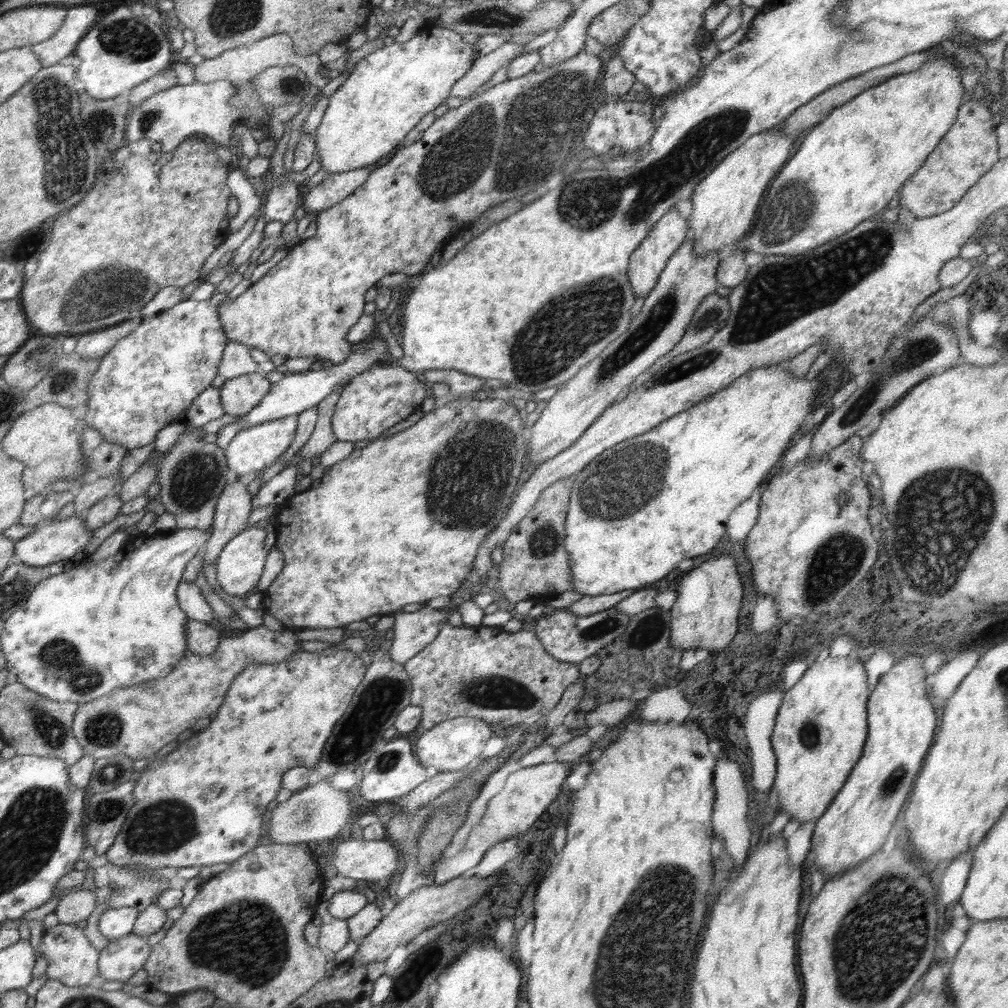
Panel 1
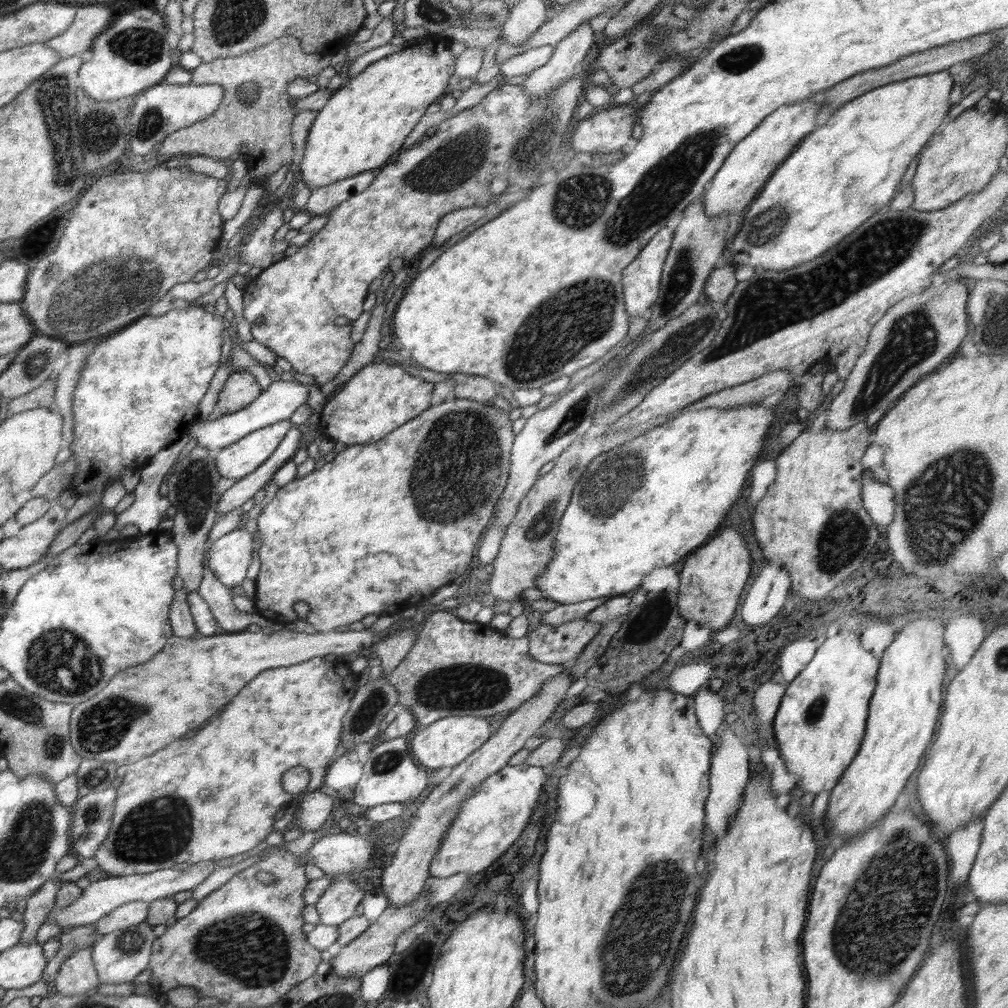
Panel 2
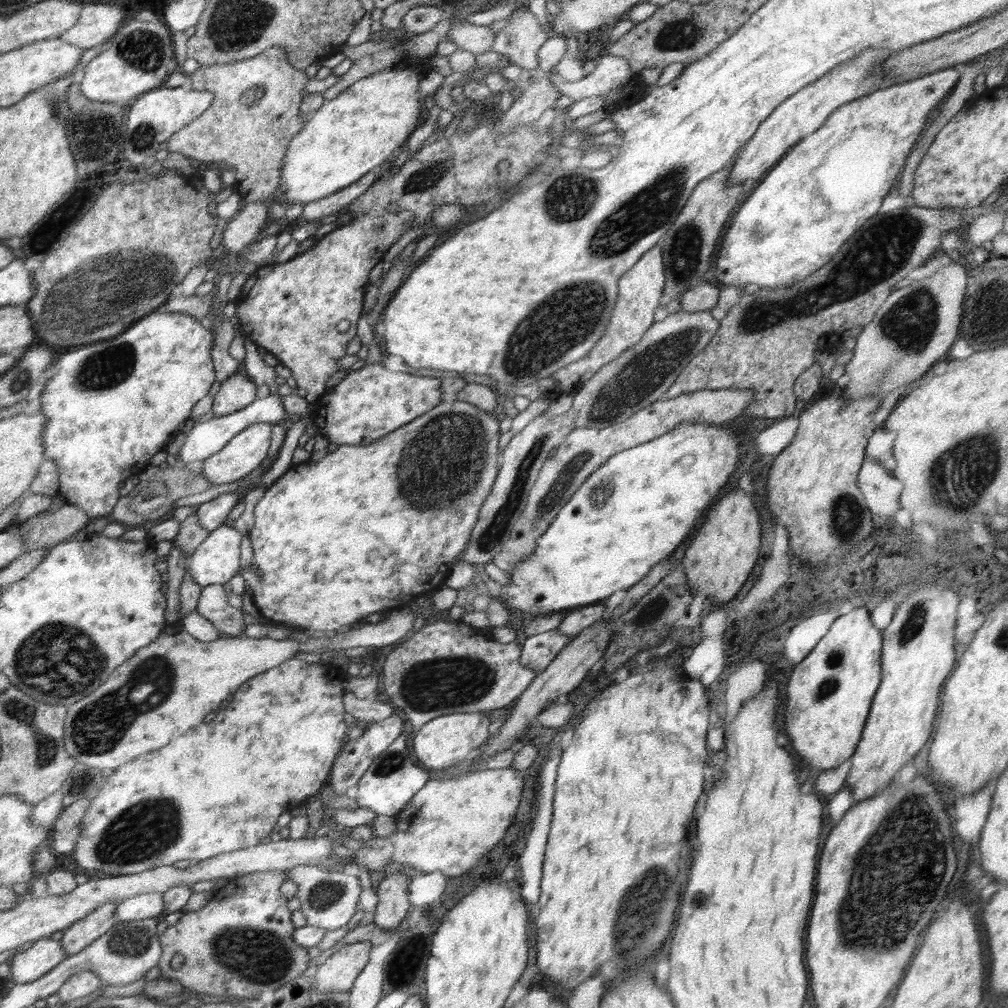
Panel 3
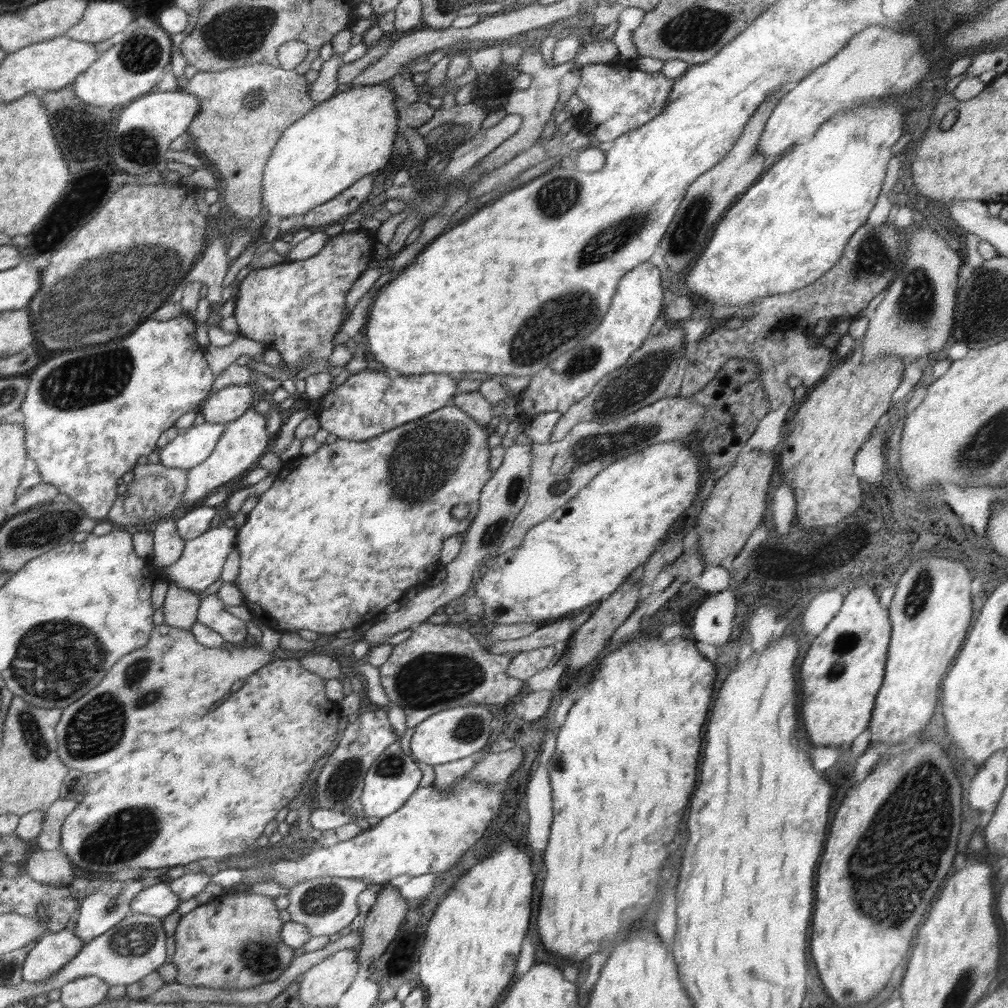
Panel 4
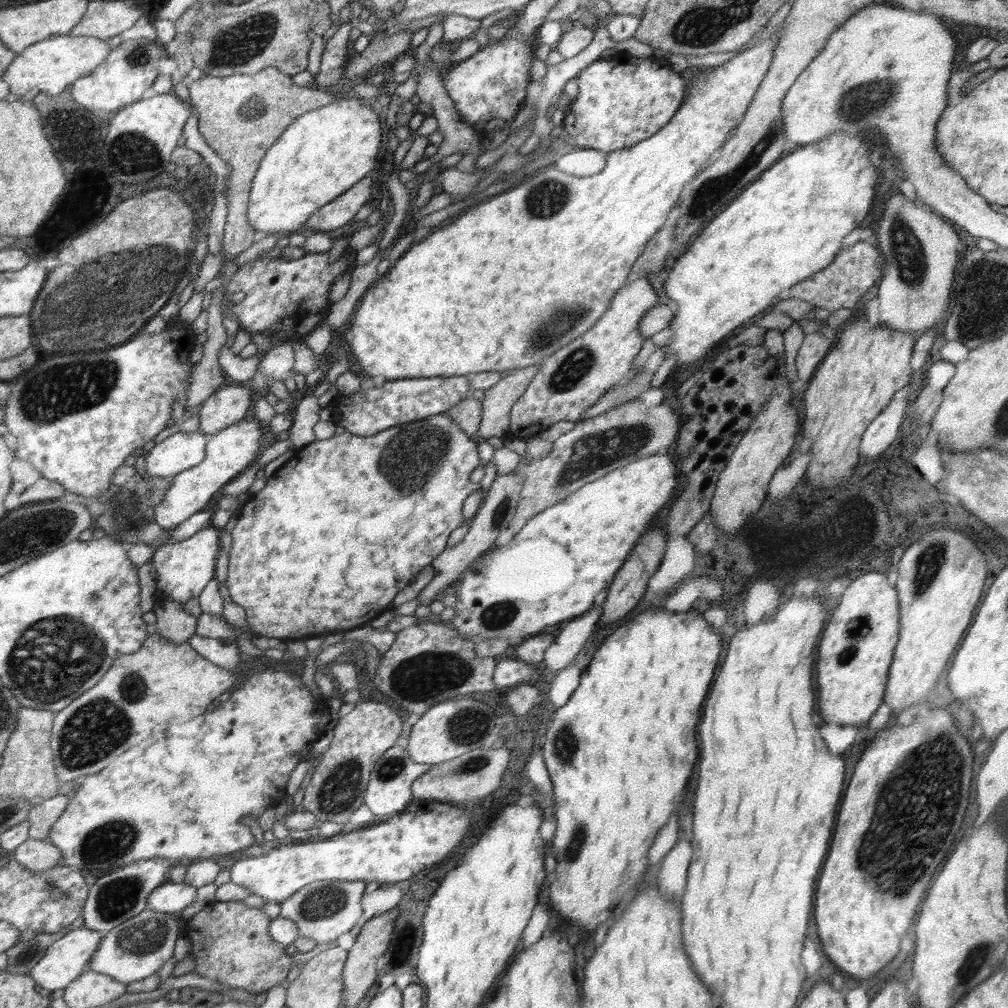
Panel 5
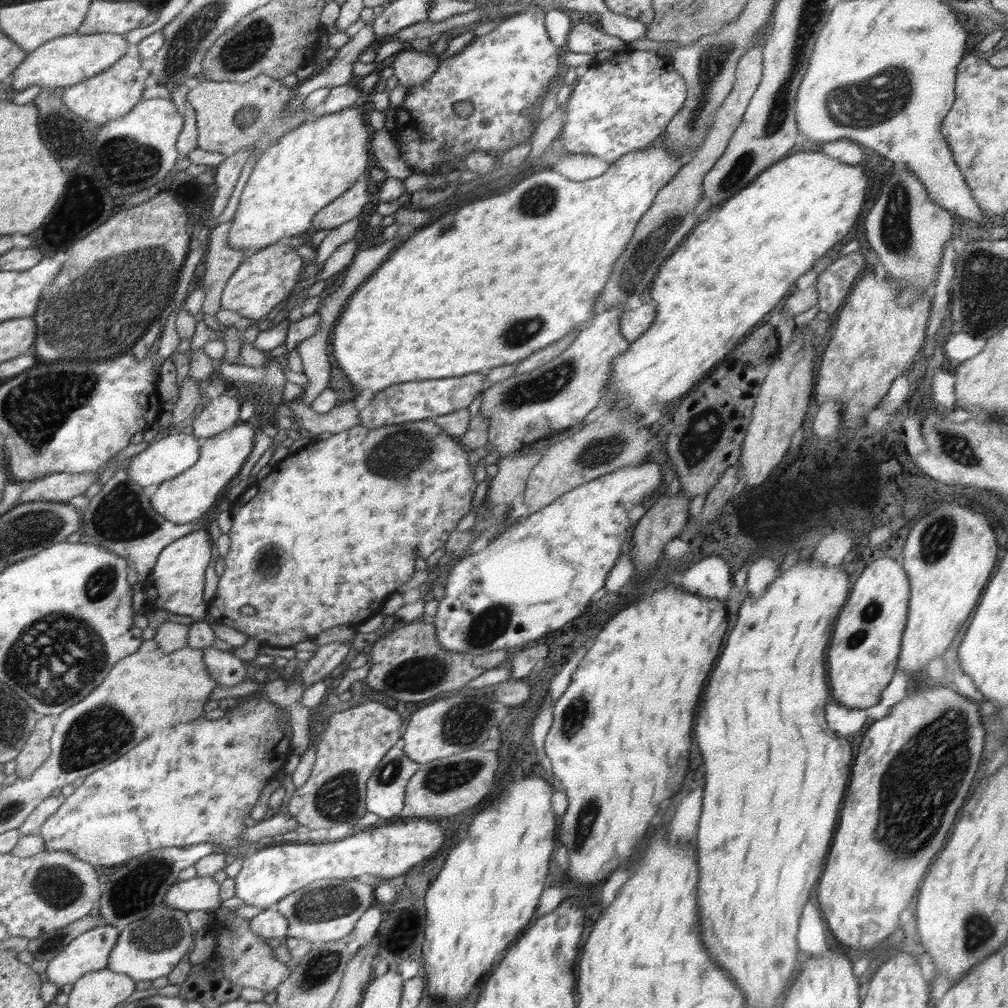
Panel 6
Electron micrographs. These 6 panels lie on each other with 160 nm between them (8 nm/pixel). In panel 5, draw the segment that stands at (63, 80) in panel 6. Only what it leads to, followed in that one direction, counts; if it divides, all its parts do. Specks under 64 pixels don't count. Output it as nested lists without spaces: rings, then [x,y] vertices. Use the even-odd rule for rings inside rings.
[[[70,34],[50,37],[19,52],[1,80],[10,85],[12,97],[22,98],[31,89],[58,95],[86,74],[94,72],[110,56],[112,50],[114,47],[110,45],[110,42],[96,37],[72,36]]]

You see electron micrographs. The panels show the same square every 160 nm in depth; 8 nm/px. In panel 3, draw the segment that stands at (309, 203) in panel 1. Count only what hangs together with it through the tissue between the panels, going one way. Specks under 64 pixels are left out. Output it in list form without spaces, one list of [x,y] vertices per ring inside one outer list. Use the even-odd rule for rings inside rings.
[[[380,167],[372,169],[366,176],[360,178],[354,184],[347,186],[346,189],[339,190],[328,197],[304,205],[304,212],[301,217],[304,218],[305,223],[316,223],[322,220],[322,218],[333,218],[336,210],[352,205],[352,202],[355,202],[362,194],[366,193],[380,176]]]

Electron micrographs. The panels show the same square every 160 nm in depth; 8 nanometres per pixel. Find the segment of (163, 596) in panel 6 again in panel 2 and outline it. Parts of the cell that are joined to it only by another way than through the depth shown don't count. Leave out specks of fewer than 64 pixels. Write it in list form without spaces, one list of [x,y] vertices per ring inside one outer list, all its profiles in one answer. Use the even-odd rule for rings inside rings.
[[[246,529],[234,530],[220,537],[214,545],[207,546],[206,550],[207,554],[203,556],[206,565],[203,568],[210,569],[218,582],[228,589],[244,582],[254,552],[250,532]]]

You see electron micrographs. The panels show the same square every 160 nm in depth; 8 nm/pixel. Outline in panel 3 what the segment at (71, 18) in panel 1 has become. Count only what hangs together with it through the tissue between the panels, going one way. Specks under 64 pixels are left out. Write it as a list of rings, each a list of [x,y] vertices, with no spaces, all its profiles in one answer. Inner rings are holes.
[[[115,3],[84,4],[79,20],[63,32],[59,39],[88,50],[114,37],[125,22],[125,16],[126,12]]]

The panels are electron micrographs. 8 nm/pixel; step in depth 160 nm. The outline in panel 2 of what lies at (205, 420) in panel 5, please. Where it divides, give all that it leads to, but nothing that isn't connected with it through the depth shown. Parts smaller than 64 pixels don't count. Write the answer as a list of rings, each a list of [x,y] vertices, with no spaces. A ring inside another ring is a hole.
[[[246,371],[232,372],[220,391],[218,408],[223,414],[232,414],[246,408],[254,402],[262,392],[258,380]]]

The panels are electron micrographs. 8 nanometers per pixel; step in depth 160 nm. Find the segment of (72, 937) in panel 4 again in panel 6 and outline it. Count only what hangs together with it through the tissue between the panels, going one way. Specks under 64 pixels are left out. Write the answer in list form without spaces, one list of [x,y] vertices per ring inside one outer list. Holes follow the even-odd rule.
[[[102,923],[77,936],[66,945],[64,951],[58,953],[49,961],[45,971],[46,979],[52,982],[52,984],[62,987],[64,984],[74,984],[86,973],[106,969],[108,962],[110,962],[110,954],[112,954],[112,950],[118,944],[121,932],[122,929],[119,927]]]

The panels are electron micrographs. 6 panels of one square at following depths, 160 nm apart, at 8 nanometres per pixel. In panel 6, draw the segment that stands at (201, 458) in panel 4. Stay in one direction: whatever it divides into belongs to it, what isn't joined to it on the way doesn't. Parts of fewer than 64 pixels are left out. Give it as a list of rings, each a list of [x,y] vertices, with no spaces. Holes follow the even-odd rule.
[[[170,432],[167,437],[134,455],[123,467],[130,468],[130,472],[127,474],[134,482],[147,487],[178,477],[179,474],[186,472],[196,464],[198,456],[201,456],[201,448],[194,434]]]

